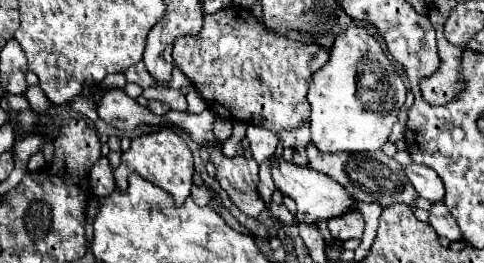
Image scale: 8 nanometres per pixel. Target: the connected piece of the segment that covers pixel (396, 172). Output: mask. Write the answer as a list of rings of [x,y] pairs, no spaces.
[[[314,143],[306,147],[310,167],[330,175],[334,181],[338,181],[352,197],[366,201],[366,203],[380,203],[382,207],[394,205],[394,203],[406,203],[412,205],[414,199],[418,197],[414,187],[404,175],[404,167],[396,163],[392,157],[386,157],[382,151],[374,153],[350,153],[350,151],[340,151],[340,153],[322,153]]]

